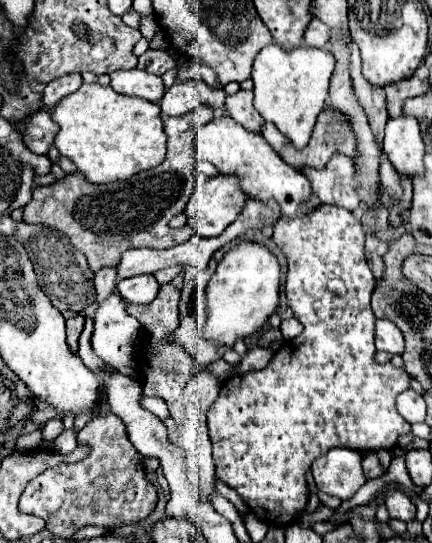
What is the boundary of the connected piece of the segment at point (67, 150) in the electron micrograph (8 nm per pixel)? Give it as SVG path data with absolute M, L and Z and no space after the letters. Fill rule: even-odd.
M82 84L74 94L68 94L56 104L52 120L60 126L54 146L62 156L70 158L78 172L92 184L126 180L142 170L158 166L166 154L160 106L142 98L118 94L110 86Z

